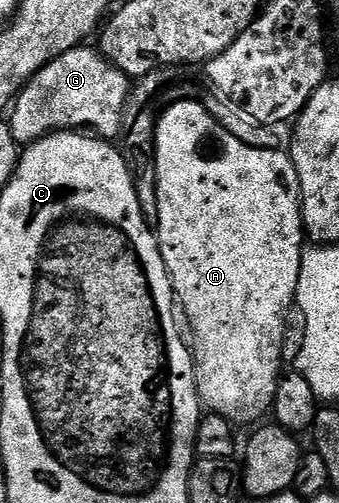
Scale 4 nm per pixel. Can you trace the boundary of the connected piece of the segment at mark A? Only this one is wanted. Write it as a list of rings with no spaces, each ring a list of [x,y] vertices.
[[[180,100],[174,101],[172,104],[166,106],[166,110],[163,111],[162,114],[160,112],[159,117],[156,119],[155,155],[157,154],[157,172],[155,172],[155,179],[158,196],[158,222],[155,225],[155,233],[157,235],[157,247],[161,249],[161,255],[163,256],[165,267],[169,273],[169,279],[173,281],[173,292],[176,301],[179,303],[180,309],[190,322],[191,328],[194,329],[195,344],[191,349],[191,353],[193,356],[193,365],[197,371],[197,394],[201,397],[201,401],[206,411],[221,414],[234,424],[257,421],[257,423],[260,423],[262,421],[260,418],[263,417],[264,414],[268,415],[270,411],[272,411],[275,392],[277,391],[277,383],[280,382],[283,377],[283,369],[281,370],[281,353],[285,350],[285,313],[288,312],[289,306],[291,310],[297,297],[301,256],[303,253],[303,247],[307,242],[307,235],[303,229],[303,219],[301,216],[301,185],[299,184],[299,176],[295,172],[295,164],[293,163],[292,157],[290,157],[286,151],[284,154],[284,149],[261,149],[259,147],[248,146],[243,140],[239,140],[233,136],[231,132],[229,132],[227,128],[217,120],[212,109],[210,109],[208,105],[205,107],[201,102],[187,102],[187,100]]]

